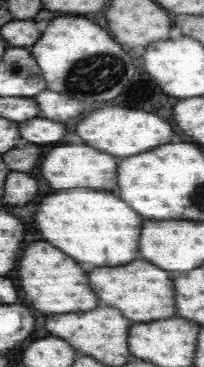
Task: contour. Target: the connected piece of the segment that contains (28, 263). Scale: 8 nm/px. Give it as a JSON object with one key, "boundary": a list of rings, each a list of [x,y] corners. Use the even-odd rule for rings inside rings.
{"boundary":[[[36,241],[24,249],[24,259],[16,267],[20,289],[26,291],[26,301],[42,313],[78,313],[96,309],[96,293],[88,285],[88,273],[58,247]]]}

